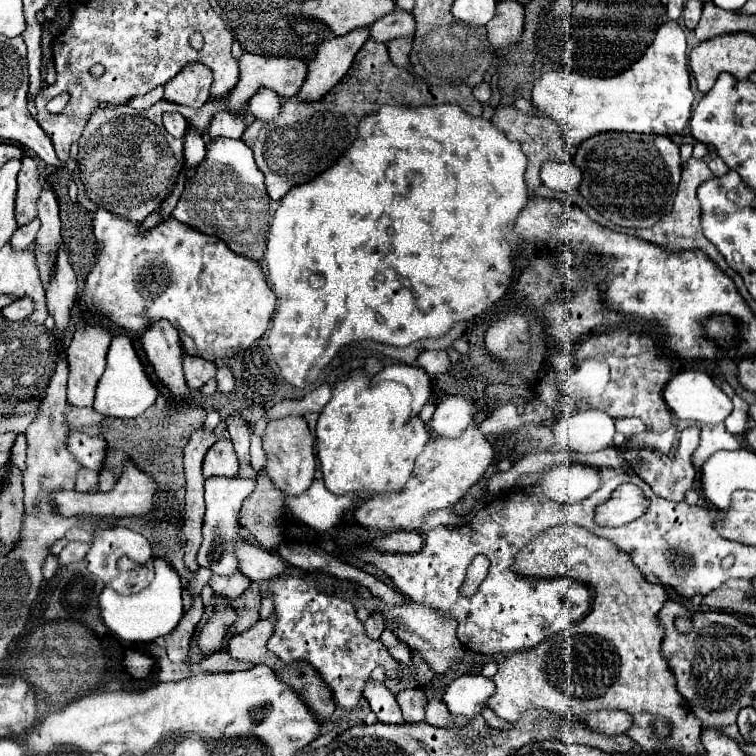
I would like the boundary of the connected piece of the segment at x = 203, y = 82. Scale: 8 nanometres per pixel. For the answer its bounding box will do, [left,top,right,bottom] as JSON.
[165,63,211,109]

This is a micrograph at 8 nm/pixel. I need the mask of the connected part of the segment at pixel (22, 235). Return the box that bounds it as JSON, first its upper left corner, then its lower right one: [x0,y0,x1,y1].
[11,219,39,249]

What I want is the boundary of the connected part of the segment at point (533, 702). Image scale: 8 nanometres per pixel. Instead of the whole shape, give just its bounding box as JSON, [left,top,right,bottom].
[487,525,701,753]

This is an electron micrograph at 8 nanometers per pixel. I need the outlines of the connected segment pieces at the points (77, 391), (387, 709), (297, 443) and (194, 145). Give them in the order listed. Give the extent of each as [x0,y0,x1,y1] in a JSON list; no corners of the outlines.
[[67,323,111,407],[363,681,405,725],[263,417,315,495],[185,129,205,169]]

